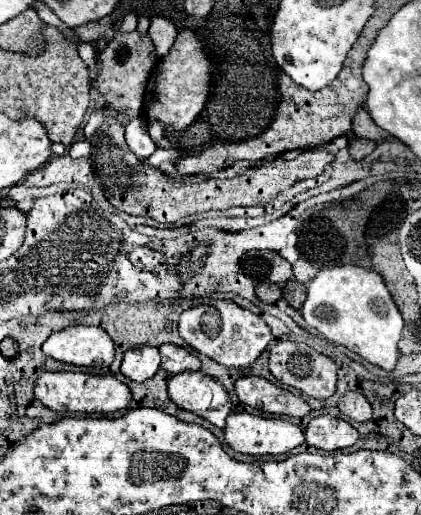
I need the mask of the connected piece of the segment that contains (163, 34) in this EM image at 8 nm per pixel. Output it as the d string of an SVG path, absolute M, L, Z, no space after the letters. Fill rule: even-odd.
M154 17L148 33L150 33L150 37L152 37L154 45L156 45L158 57L164 57L168 53L170 45L174 43L176 35L178 35L178 29L176 29L176 25L170 19L166 19L166 17Z

